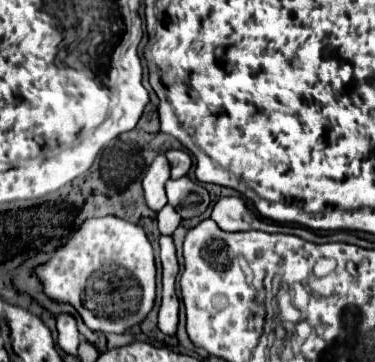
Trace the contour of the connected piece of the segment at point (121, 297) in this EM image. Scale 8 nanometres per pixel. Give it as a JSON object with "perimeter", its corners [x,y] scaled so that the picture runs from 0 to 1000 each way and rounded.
{"perimeter":[[[301,591],[232,602],[195,657],[141,696],[131,724],[93,740],[115,807],[141,834],[189,840],[227,901],[253,917],[333,923],[355,901],[371,901],[408,856],[419,801],[413,696],[381,624],[360,613]]]}

